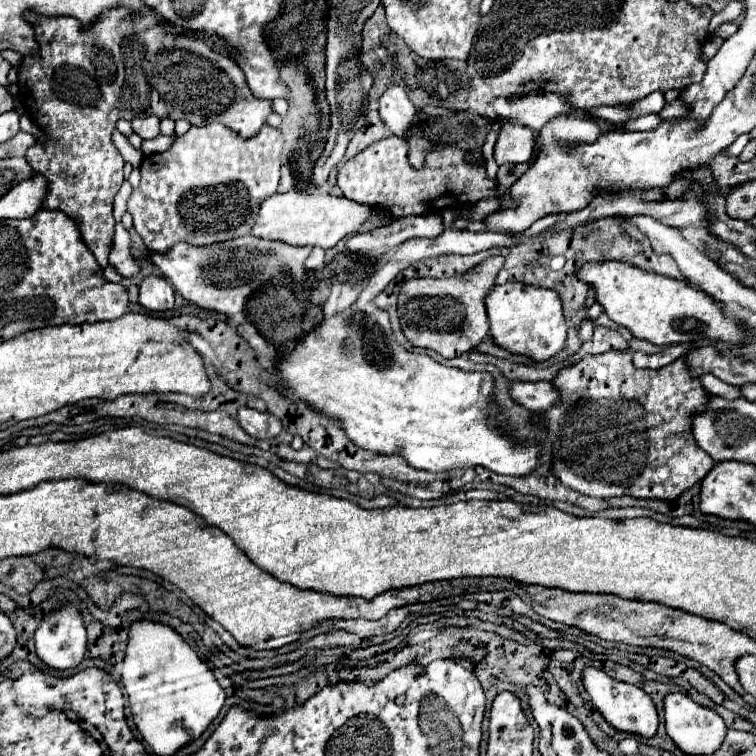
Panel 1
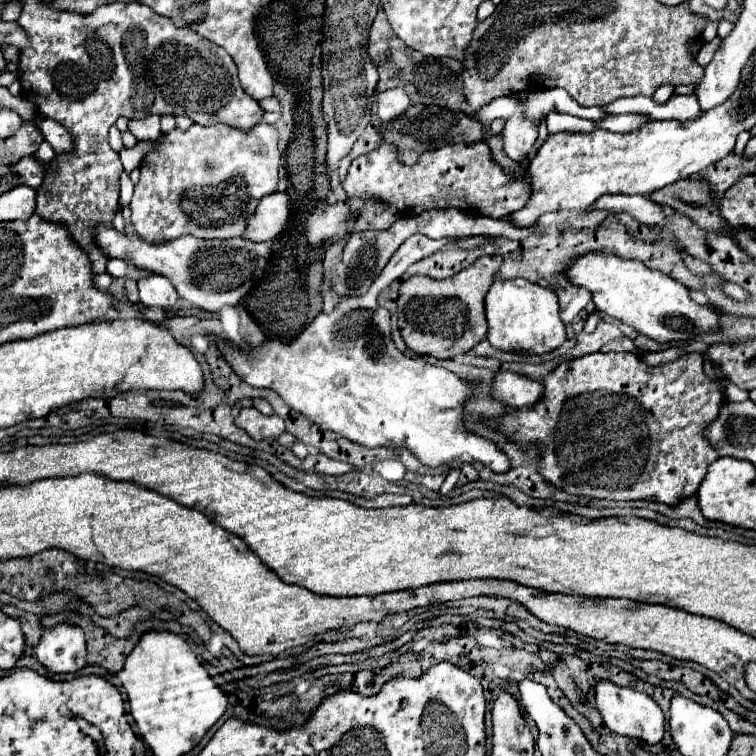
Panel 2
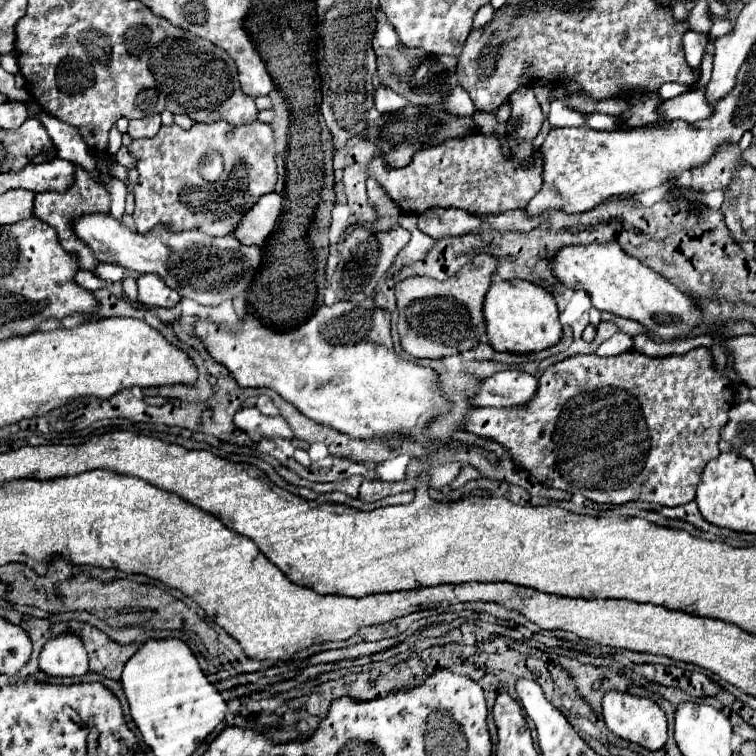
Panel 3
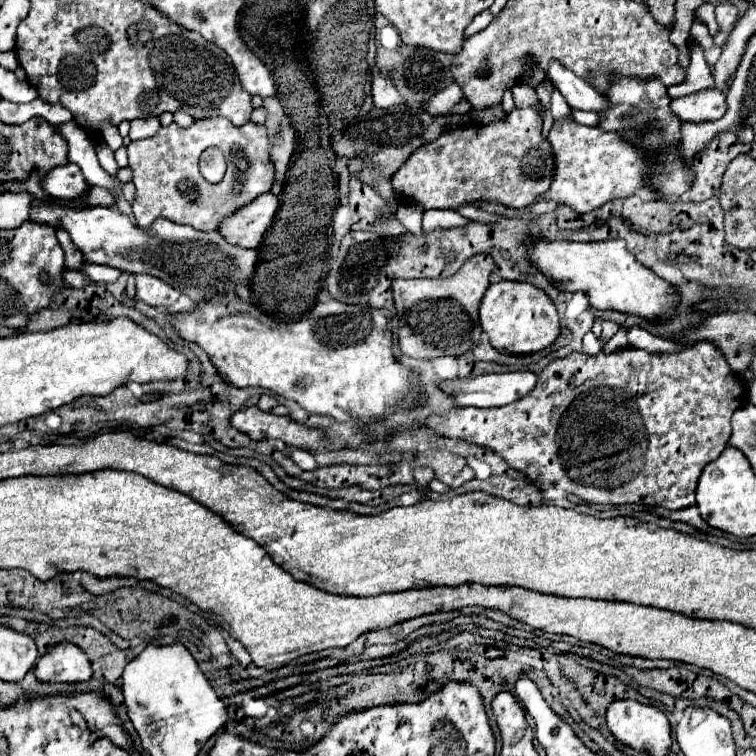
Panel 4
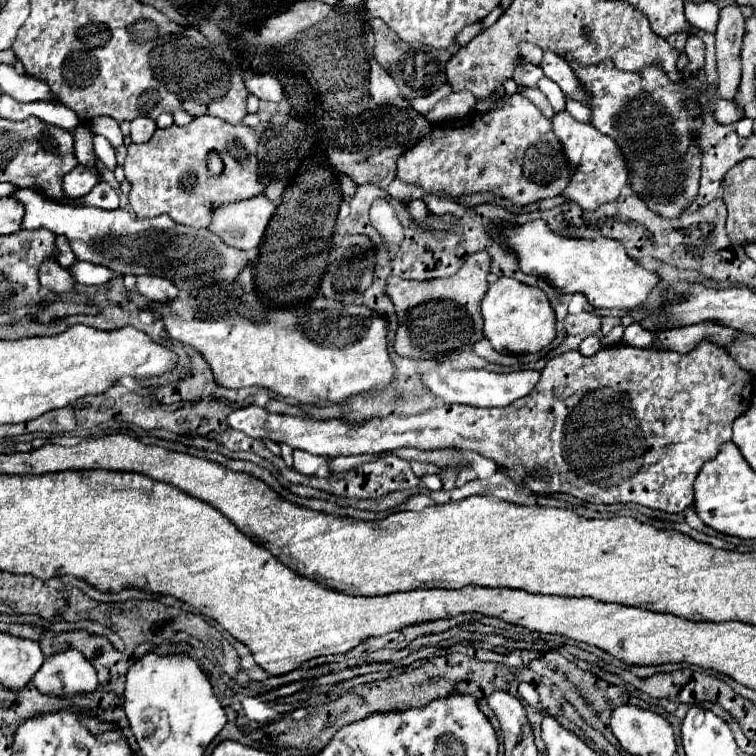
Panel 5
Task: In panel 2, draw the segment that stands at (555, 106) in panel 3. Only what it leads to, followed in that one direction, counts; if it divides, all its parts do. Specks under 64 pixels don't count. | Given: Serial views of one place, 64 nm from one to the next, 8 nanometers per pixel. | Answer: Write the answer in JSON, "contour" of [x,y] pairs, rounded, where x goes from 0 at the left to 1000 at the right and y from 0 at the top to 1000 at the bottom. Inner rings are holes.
{"contour":[[[728,148],[725,156],[725,175],[786,175],[788,164],[775,156],[743,151],[743,148]]]}

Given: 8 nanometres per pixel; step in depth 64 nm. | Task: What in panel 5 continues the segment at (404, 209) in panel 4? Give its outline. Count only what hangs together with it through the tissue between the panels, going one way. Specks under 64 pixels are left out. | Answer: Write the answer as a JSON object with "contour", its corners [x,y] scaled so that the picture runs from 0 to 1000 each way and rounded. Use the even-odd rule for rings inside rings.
{"contour":[[[546,265],[540,270],[540,278],[542,278],[542,286],[548,288],[548,294],[558,294],[566,283],[566,276],[561,266]]]}

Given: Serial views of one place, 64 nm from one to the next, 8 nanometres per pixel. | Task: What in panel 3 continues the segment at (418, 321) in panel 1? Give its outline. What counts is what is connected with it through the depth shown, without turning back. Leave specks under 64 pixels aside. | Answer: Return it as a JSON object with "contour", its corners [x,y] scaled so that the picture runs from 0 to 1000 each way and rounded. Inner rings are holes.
{"contour":[[[632,336],[593,370],[571,370],[548,365],[524,373],[526,397],[526,442],[532,460],[548,474],[587,474],[627,460],[643,439],[638,399],[648,381],[648,368],[656,357],[656,344],[646,336]]]}

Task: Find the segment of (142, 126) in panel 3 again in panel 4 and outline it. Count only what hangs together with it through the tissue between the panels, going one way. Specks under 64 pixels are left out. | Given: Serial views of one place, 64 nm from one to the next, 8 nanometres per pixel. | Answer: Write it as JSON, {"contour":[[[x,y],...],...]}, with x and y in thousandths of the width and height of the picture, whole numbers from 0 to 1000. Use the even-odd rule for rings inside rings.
{"contour":[[[190,156],[190,159],[175,159],[172,161],[172,183],[175,185],[188,185],[188,183],[198,183],[206,177],[206,172],[212,169],[209,156]]]}

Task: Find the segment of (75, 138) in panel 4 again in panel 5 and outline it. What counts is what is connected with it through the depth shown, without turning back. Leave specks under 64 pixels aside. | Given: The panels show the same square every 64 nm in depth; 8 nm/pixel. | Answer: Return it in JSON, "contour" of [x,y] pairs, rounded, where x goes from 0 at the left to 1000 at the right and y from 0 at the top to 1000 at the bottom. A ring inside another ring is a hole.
{"contour":[[[108,164],[95,177],[101,183],[101,206],[103,206],[103,214],[111,217],[114,222],[127,222],[127,214],[124,214],[127,206],[124,206],[124,198],[122,198],[122,175]]]}

